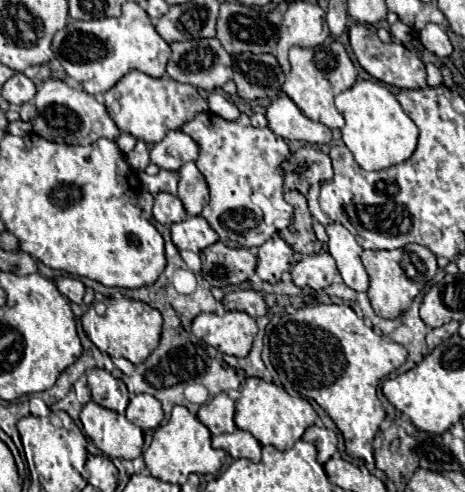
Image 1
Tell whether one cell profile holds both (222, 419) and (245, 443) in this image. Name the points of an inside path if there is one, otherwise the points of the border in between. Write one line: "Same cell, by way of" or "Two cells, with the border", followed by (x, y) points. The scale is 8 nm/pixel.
Two cells, with the border (211, 436), (233, 433), (237, 428)

